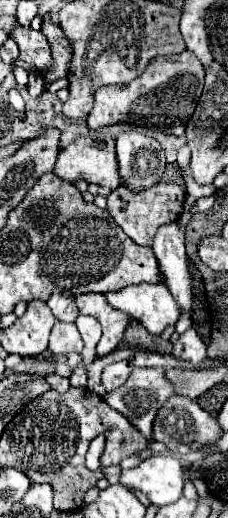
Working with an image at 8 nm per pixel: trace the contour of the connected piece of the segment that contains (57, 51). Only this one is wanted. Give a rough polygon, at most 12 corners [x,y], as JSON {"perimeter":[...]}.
{"perimeter":[[44,18],[42,32],[52,48],[52,70],[44,86],[68,74],[72,46],[64,32],[50,18]]}

